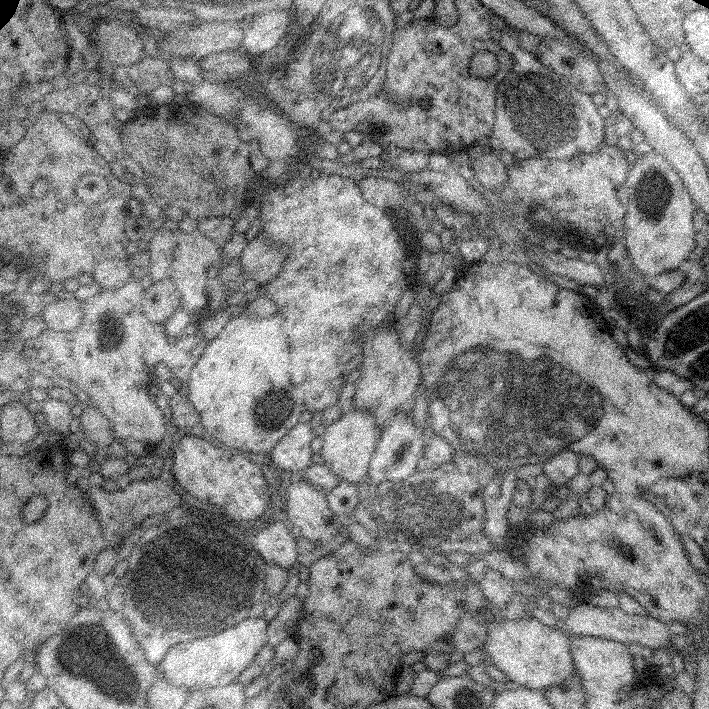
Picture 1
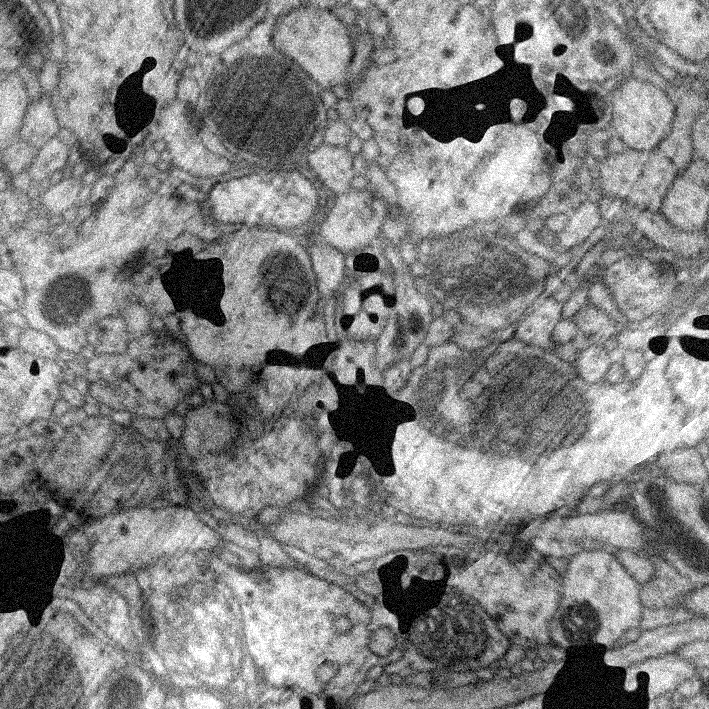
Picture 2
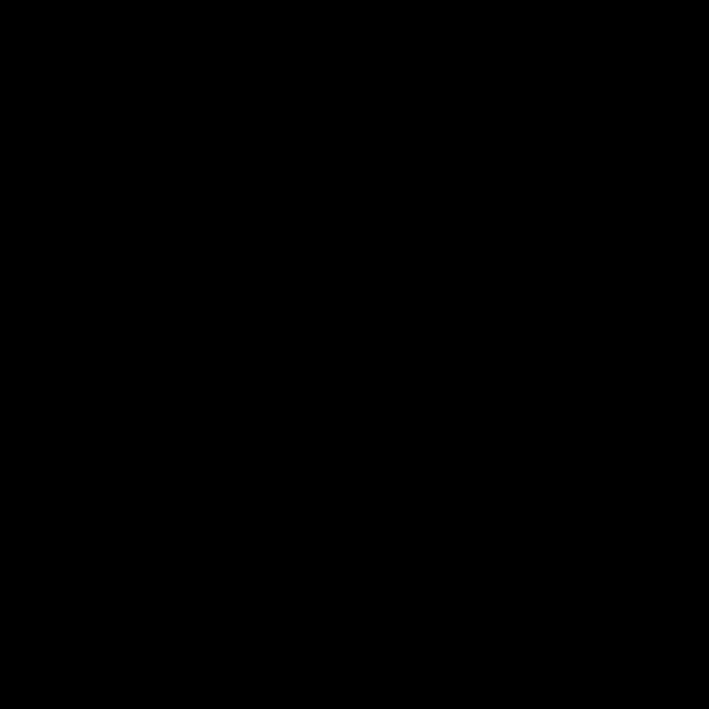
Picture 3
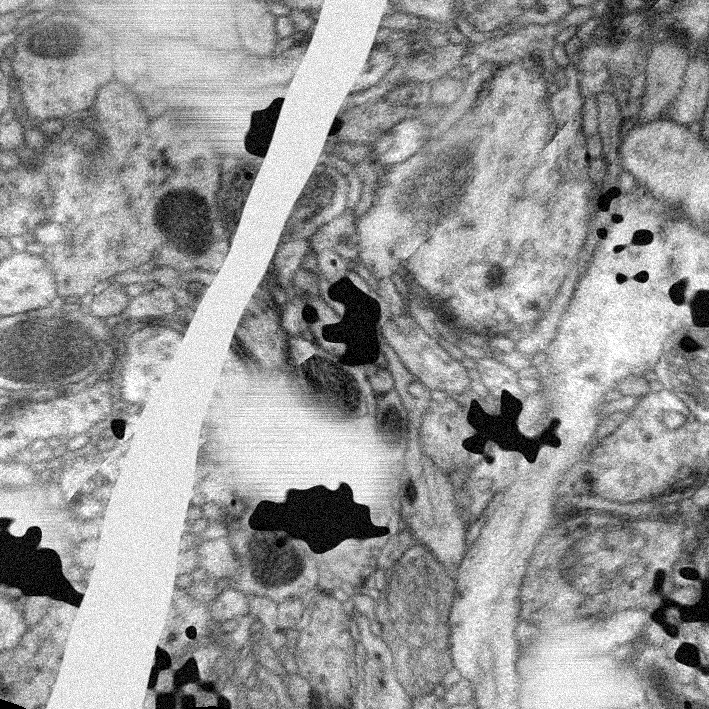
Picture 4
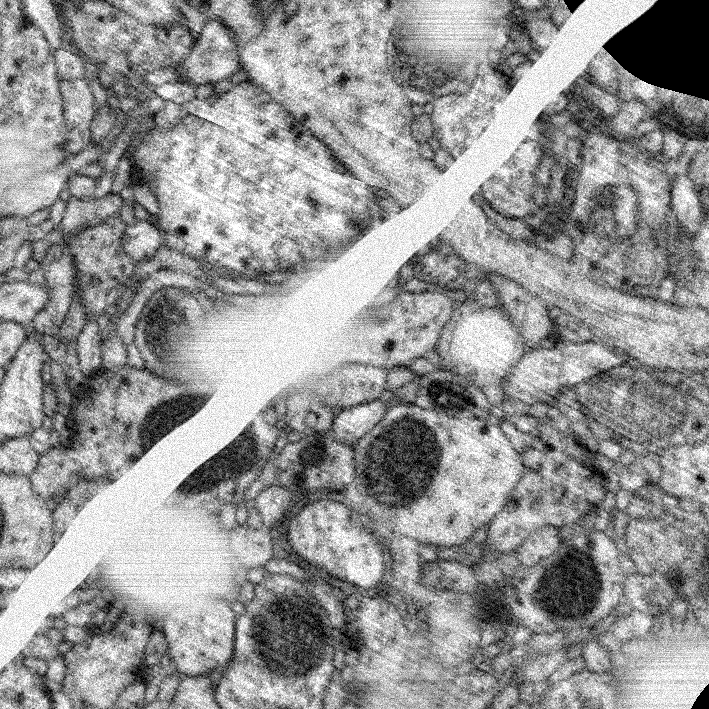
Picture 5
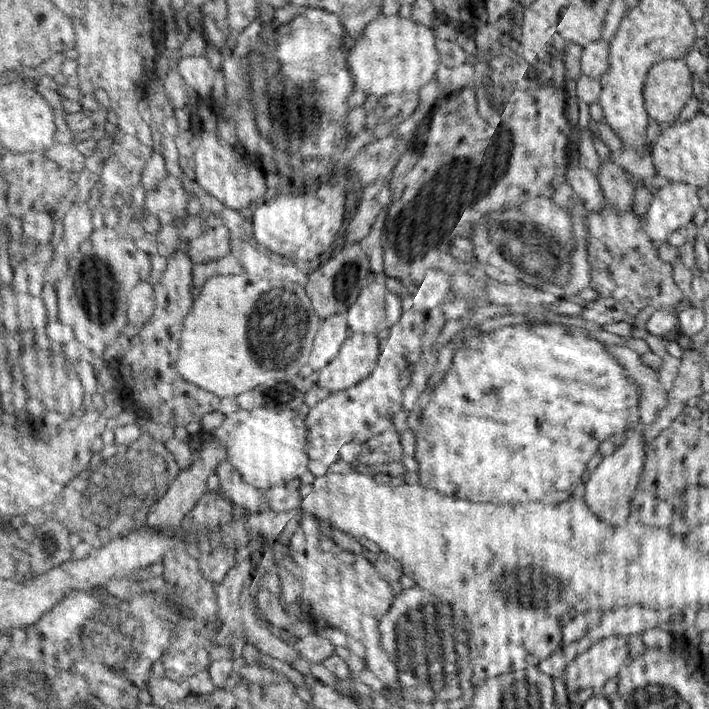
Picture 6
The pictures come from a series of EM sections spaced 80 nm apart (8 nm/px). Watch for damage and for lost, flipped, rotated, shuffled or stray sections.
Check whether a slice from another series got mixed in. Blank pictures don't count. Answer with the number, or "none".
none

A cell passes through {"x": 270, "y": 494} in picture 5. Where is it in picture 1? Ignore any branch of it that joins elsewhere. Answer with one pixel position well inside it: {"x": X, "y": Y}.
{"x": 278, "y": 546}

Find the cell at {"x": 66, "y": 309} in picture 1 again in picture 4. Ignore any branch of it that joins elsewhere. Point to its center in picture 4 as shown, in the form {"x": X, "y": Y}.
{"x": 229, "y": 604}

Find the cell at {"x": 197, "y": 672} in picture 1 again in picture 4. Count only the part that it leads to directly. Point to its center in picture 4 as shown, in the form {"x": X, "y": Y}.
{"x": 13, "y": 286}

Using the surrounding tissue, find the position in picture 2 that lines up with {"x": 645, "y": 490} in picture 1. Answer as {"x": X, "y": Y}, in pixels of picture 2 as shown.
{"x": 671, "y": 373}

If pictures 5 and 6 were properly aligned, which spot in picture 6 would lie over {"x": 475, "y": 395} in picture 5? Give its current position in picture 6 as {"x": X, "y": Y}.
{"x": 248, "y": 408}

